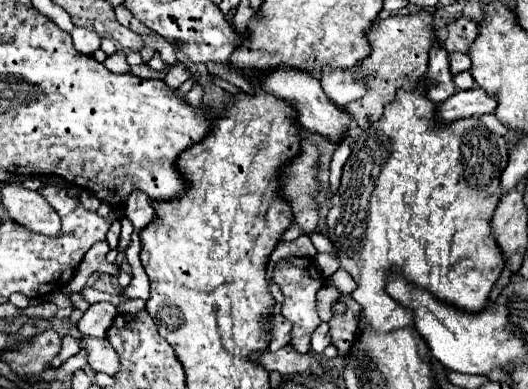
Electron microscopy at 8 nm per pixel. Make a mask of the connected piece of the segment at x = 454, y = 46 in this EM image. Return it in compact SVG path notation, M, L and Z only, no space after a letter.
M460 16L460 18L450 18L446 24L448 38L444 40L444 48L448 52L468 52L470 44L478 36L478 24L472 18Z

